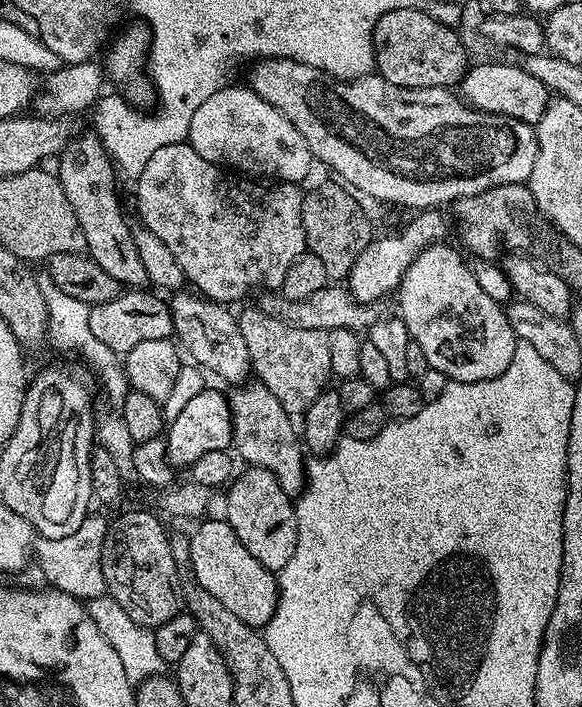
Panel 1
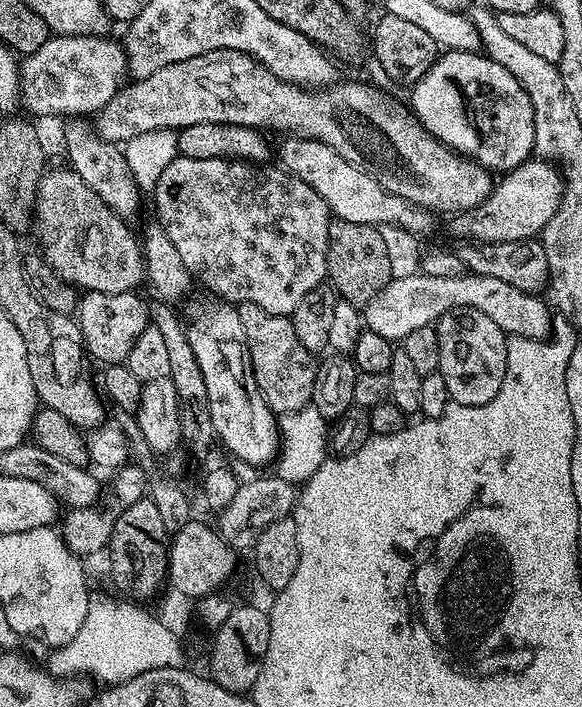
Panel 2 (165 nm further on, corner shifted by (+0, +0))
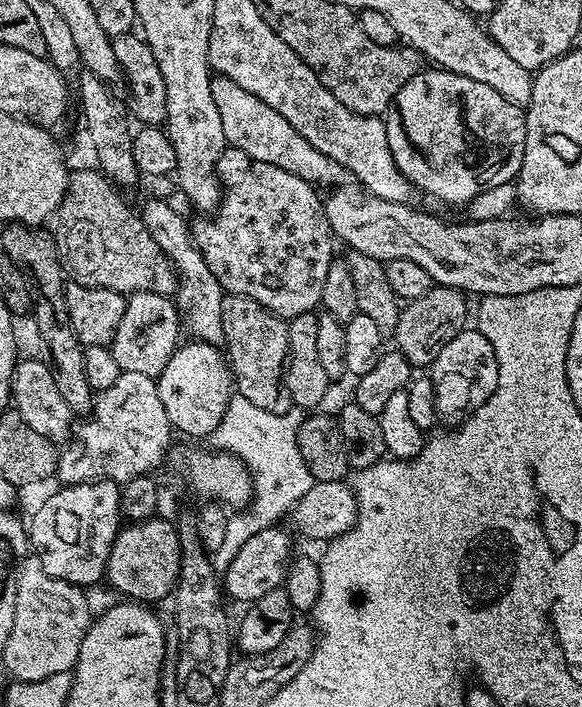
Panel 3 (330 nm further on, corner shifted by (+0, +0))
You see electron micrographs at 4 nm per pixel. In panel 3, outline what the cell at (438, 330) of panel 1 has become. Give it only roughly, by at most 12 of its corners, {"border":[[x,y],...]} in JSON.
{"border":[[460,332],[430,366],[436,411],[467,417],[498,382],[494,346]]}

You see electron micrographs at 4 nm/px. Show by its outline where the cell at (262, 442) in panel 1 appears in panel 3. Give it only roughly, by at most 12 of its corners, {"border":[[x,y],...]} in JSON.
{"border":[[164,200],[138,215],[176,271],[176,310],[219,345],[225,291],[189,221]]}

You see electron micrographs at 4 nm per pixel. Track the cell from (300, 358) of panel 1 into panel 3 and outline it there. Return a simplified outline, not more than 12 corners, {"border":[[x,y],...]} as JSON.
{"border":[[228,294],[222,334],[235,391],[259,409],[284,389],[288,321]]}

